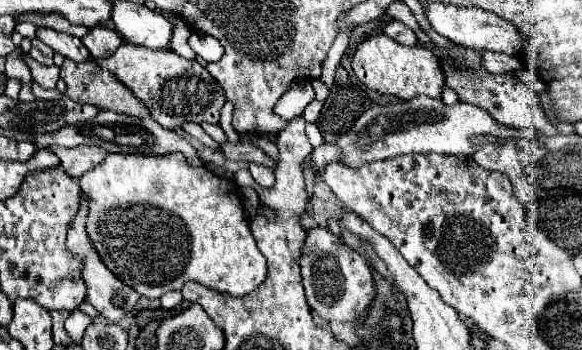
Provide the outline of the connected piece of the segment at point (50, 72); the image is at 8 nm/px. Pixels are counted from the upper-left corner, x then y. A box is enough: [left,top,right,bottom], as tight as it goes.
[22,53,58,89]

